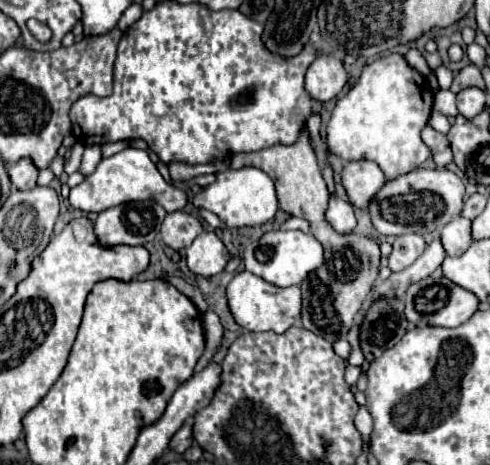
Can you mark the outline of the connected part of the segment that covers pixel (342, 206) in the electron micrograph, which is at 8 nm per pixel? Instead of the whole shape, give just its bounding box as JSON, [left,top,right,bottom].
[325,193,357,233]

